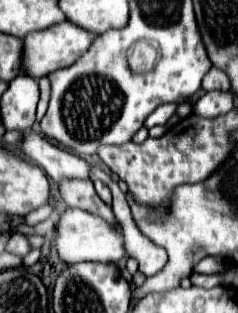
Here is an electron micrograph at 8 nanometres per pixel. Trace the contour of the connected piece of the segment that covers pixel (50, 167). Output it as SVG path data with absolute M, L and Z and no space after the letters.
M33 130L23 132L21 152L33 164L43 168L47 176L53 178L55 182L61 182L63 178L87 178L89 176L89 164L83 158L53 146L49 140L35 134Z

